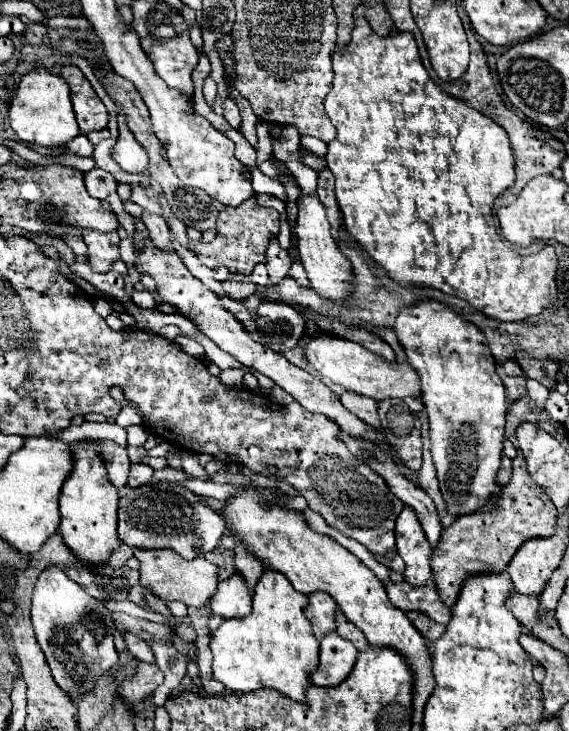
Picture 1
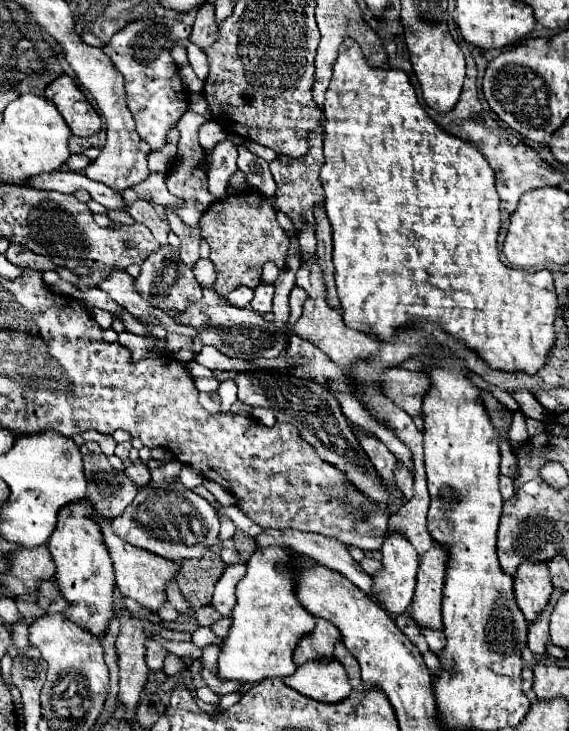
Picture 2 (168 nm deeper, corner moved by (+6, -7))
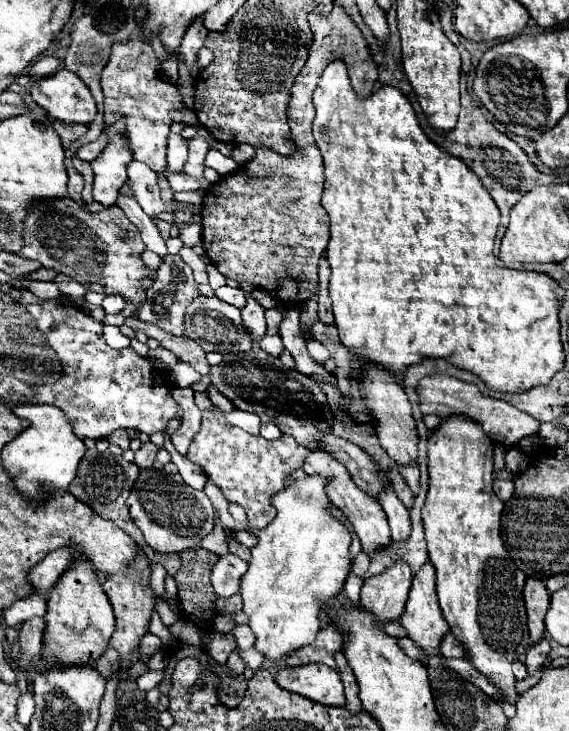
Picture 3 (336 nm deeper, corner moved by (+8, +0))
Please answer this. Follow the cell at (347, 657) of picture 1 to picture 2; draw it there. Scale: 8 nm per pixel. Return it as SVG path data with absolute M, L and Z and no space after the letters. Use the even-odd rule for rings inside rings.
M313 659L303 663L283 681L301 695L325 703L343 701L351 693L347 671L337 659Z

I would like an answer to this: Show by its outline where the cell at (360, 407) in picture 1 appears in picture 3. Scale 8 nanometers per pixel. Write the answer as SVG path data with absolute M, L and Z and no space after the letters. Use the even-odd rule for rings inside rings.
M387 482L385 492L381 492L379 502L389 518L389 526L391 526L391 538L395 542L399 540L407 540L407 536L411 534L411 520L409 520L409 512L407 508L399 502L399 498L395 496L391 484Z

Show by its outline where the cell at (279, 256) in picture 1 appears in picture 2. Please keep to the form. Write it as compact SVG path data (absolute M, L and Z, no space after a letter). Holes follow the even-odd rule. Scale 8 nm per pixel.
M261 281L261 283L255 287L255 297L253 297L253 301L251 301L253 311L257 311L257 313L269 313L269 311L271 311L273 293L275 293L275 287L273 287L271 283Z

